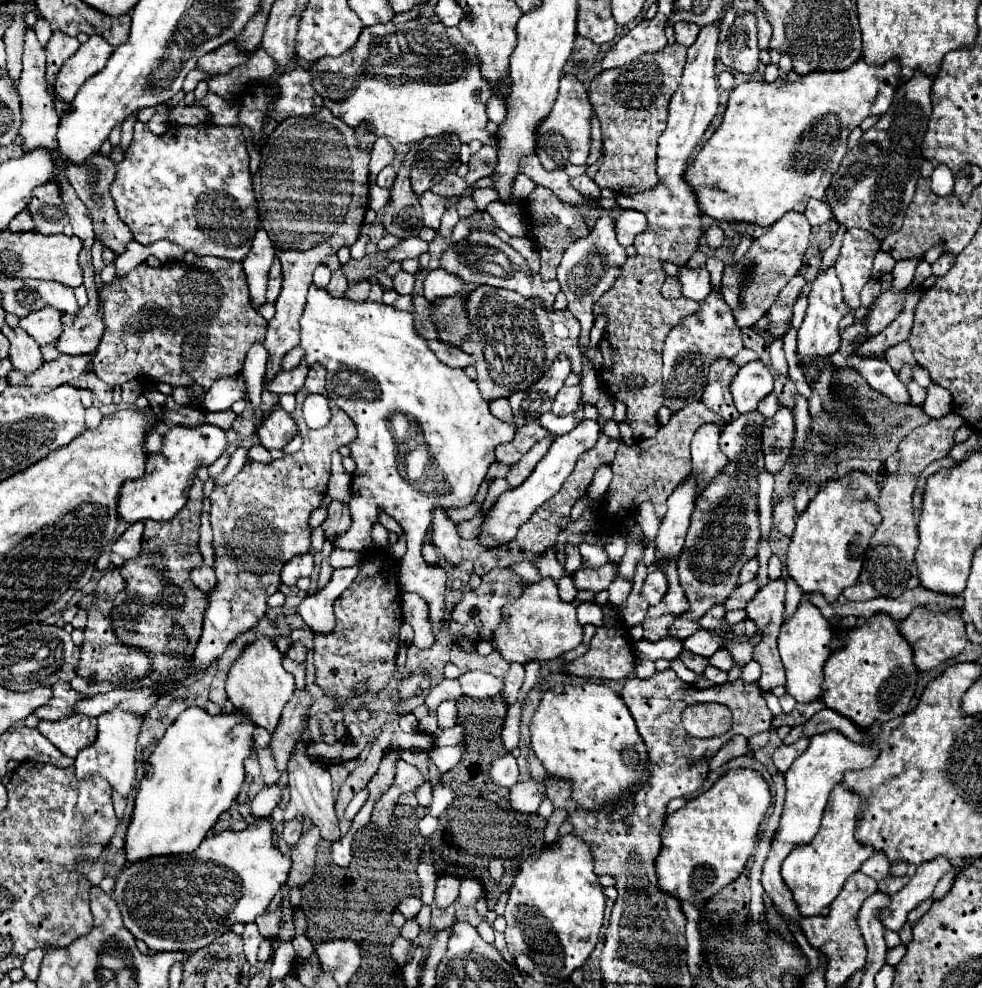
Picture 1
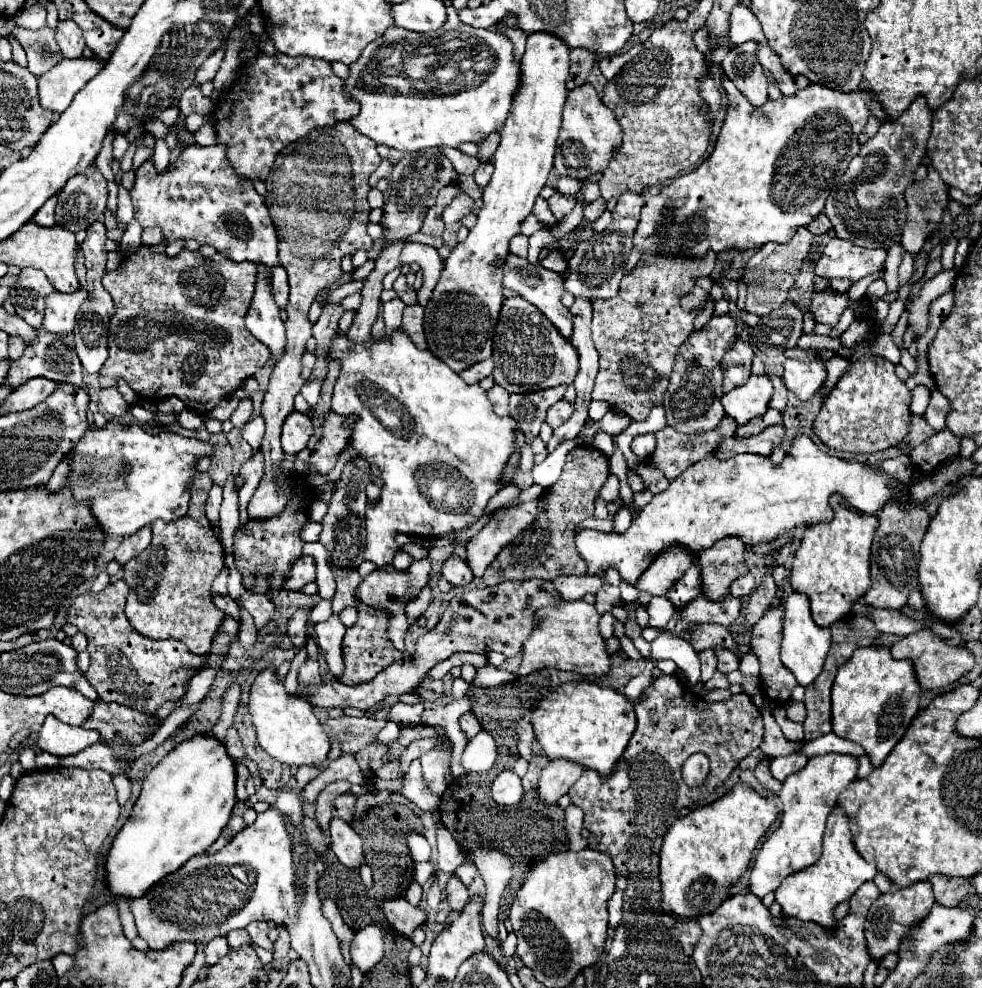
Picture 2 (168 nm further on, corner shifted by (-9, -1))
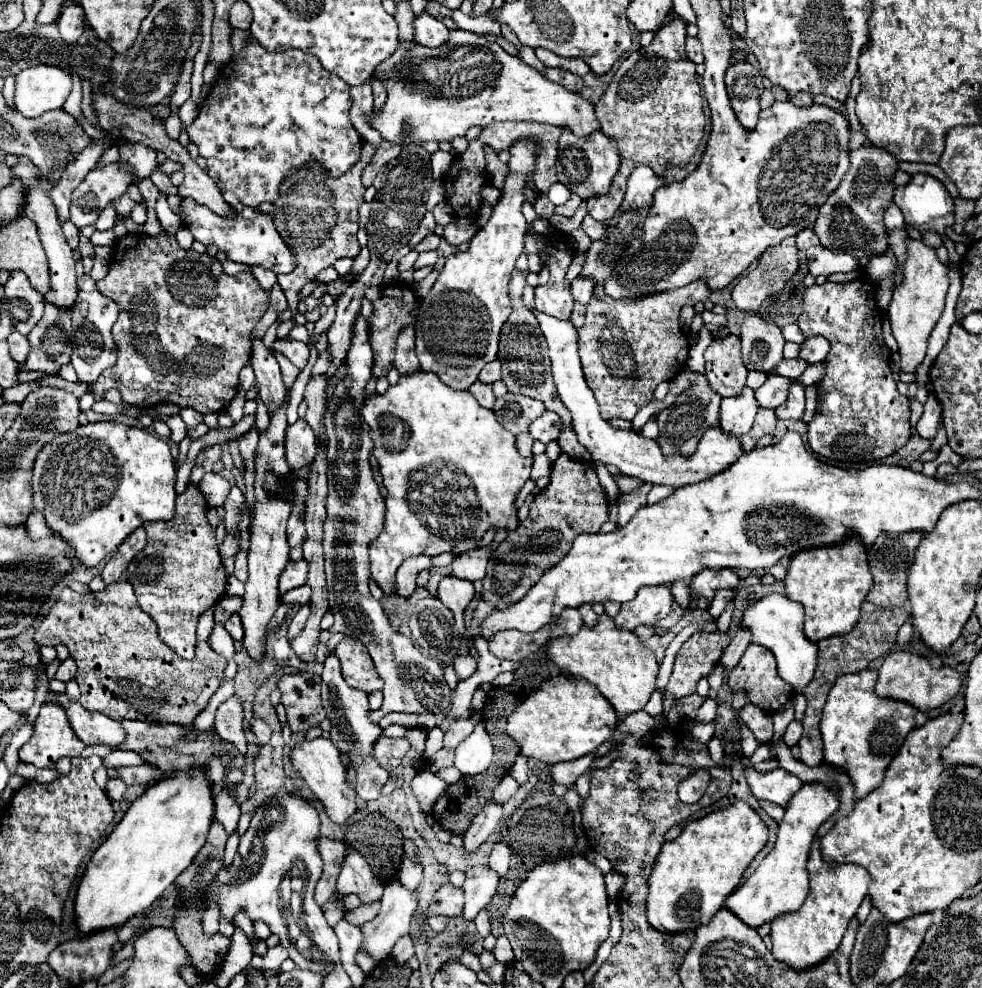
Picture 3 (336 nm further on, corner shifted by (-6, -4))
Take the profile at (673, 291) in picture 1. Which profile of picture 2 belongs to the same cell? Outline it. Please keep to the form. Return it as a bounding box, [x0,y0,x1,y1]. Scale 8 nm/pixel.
[681,286,707,310]

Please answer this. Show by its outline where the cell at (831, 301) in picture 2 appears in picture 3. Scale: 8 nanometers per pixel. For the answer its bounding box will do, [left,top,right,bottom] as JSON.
[796,275,910,463]

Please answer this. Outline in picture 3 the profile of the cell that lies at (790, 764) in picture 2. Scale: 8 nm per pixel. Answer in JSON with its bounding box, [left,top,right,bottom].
[746,767,802,807]

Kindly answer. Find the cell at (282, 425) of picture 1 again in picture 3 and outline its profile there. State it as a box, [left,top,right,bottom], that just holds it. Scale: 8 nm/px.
[286,419,316,469]

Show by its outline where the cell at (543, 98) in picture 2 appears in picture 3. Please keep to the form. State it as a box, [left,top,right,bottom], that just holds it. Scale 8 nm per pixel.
[414,141,538,391]

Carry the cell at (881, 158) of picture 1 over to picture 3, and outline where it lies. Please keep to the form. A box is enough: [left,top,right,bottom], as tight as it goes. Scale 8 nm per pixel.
[814,145,898,257]

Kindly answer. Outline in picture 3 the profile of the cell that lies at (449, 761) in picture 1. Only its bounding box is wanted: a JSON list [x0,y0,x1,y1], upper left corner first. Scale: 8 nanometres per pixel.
[454,723,492,775]

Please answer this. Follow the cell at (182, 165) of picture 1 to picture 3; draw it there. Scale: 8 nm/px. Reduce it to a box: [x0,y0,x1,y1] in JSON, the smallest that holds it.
[182,199,296,273]

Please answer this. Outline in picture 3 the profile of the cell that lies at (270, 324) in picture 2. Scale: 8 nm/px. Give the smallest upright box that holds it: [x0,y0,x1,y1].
[252,339,286,407]

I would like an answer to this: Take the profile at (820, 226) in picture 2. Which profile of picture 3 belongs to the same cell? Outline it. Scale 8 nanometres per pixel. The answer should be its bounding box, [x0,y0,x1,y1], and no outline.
[796,229,818,249]

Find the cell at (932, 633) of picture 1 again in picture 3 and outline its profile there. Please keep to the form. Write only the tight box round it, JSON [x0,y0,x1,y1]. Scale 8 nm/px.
[876,651,962,713]

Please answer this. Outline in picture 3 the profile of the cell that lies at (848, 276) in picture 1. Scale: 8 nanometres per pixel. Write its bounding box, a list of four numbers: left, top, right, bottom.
[806,245,856,277]

